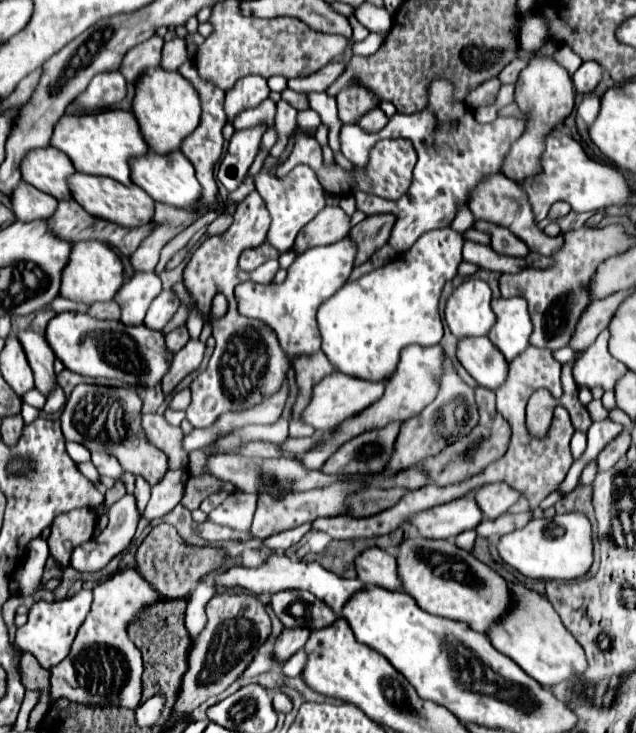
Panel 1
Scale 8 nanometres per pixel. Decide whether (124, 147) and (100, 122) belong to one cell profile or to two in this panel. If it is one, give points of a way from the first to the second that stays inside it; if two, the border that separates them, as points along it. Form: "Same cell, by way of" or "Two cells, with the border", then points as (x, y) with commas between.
Same cell, by way of (103, 138)

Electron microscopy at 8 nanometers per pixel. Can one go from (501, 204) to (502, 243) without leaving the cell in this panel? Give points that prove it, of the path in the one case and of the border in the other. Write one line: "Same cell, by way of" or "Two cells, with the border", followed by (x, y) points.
Two cells, with the border (477, 221), (483, 220), (490, 224), (507, 228), (512, 234), (515, 234), (527, 244), (529, 252)

